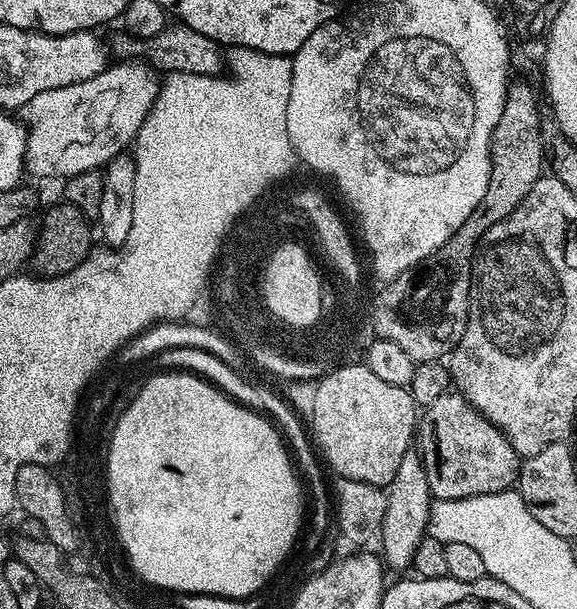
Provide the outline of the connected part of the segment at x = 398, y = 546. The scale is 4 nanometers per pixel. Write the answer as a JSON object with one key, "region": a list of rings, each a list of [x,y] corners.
{"region":[[[411,448],[400,462],[396,476],[391,480],[387,498],[387,511],[384,512],[383,524],[380,531],[382,540],[381,557],[385,565],[394,570],[402,570],[415,561],[417,548],[423,538],[427,537],[430,525],[430,508],[432,505],[432,481],[426,475],[426,466],[417,454],[417,449]]]}

